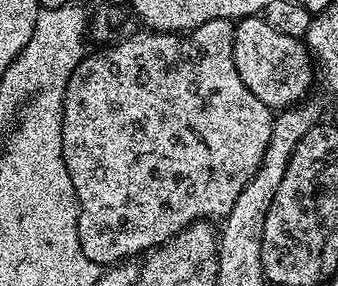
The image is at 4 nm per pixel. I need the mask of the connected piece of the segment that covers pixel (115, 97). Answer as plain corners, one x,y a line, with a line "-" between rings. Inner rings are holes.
232,19
209,20
209,24
201,24
197,28
179,33
152,32
146,28
140,31
140,34
131,34
128,38
121,39
116,46
108,45
106,48
99,48
96,54
88,53
69,76
63,93
61,148
69,180
73,180
73,188
79,201
79,239
85,256
100,264
114,264
146,255
189,224
226,218
229,208
233,208
233,200
237,200
237,196
241,196
241,188
245,188
245,184
253,180
265,156
265,148
269,148
273,111
271,107
261,104
261,100
257,100
257,96
253,96
249,88
245,88
241,72
237,72
237,64
233,60
235,22

